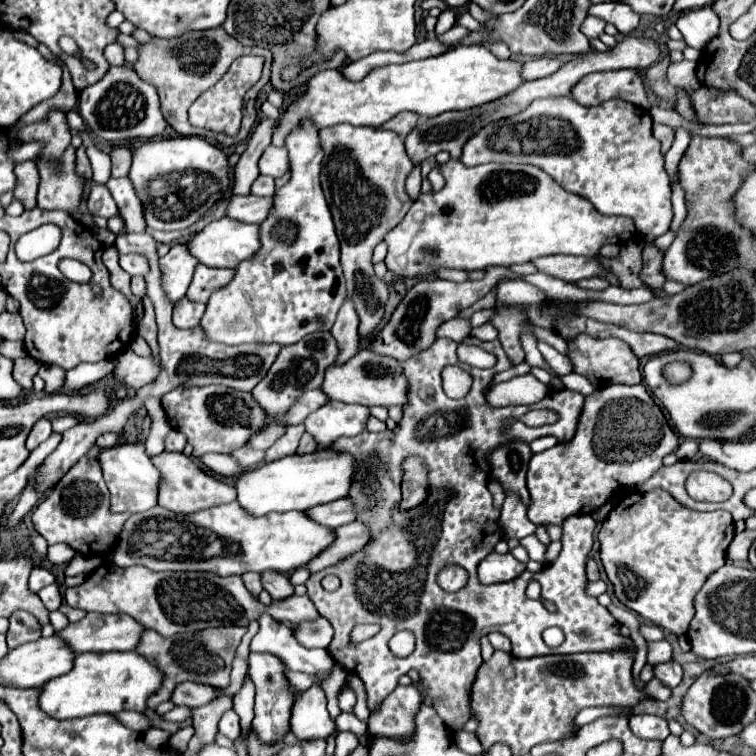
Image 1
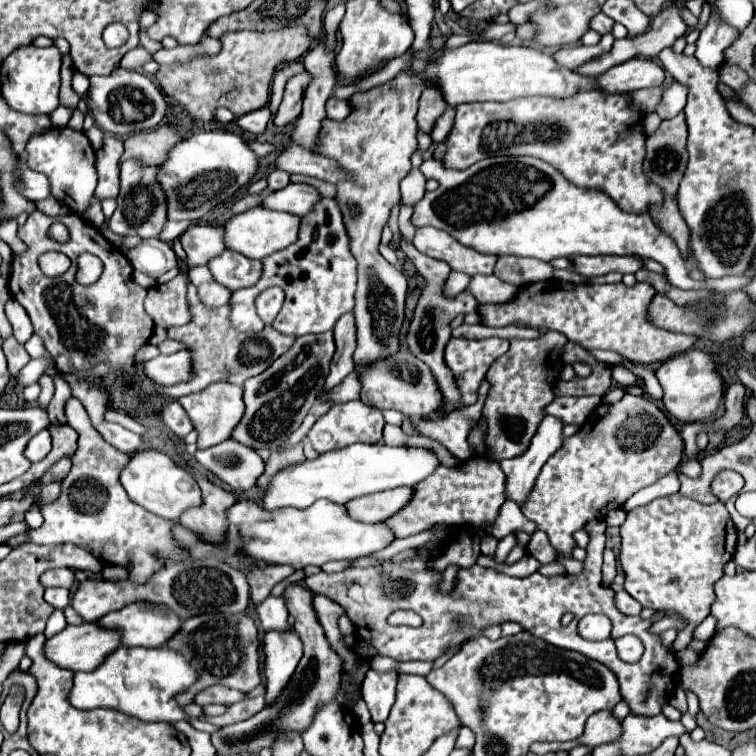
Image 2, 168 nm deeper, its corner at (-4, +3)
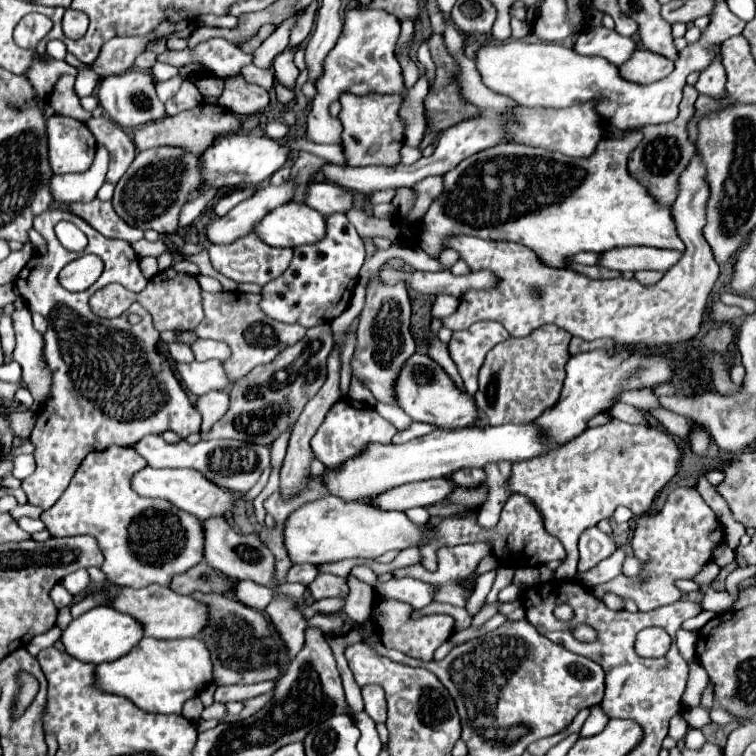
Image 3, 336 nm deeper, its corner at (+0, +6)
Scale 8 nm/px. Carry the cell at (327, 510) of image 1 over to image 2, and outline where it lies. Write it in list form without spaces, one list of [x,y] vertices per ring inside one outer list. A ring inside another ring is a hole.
[[[397,487],[397,489],[367,495],[367,497],[359,497],[351,501],[347,509],[351,509],[351,517],[355,517],[357,521],[379,523],[399,513],[411,499],[413,499],[411,487]]]

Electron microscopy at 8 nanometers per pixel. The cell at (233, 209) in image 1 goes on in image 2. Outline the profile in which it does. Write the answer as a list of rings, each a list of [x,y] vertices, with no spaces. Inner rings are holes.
[[[289,183],[285,189],[275,191],[263,199],[265,209],[281,209],[295,215],[309,215],[321,201],[321,193],[305,183]]]

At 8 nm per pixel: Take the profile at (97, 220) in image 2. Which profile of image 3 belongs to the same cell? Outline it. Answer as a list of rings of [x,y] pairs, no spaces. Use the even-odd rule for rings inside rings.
[[[101,144],[97,146],[97,156],[93,166],[87,172],[81,174],[65,174],[65,176],[53,176],[49,180],[49,190],[51,196],[57,202],[93,202],[97,196],[97,190],[105,182],[105,172],[107,172],[107,162],[109,154],[107,148]]]

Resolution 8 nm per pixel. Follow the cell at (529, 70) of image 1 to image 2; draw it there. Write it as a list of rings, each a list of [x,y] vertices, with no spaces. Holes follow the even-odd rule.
[[[607,33],[601,37],[601,41],[597,45],[578,45],[573,47],[563,47],[557,53],[553,53],[555,61],[559,61],[561,65],[567,65],[569,69],[575,69],[584,63],[601,57],[603,53],[607,53],[611,49],[611,43],[615,41],[615,37],[611,33]]]

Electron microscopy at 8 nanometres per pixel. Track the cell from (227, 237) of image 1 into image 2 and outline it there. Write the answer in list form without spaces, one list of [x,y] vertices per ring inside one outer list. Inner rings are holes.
[[[263,207],[249,209],[241,215],[235,215],[231,221],[225,223],[225,233],[227,233],[227,249],[235,249],[247,257],[269,257],[275,251],[285,249],[287,245],[293,245],[297,241],[297,233],[301,227],[301,217],[293,213],[283,213],[283,211],[271,211]]]

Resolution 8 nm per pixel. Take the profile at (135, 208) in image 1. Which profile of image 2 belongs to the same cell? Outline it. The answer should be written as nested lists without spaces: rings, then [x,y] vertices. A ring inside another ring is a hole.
[[[129,159],[121,163],[121,189],[117,197],[117,209],[111,215],[109,229],[119,235],[139,235],[143,239],[147,237],[159,237],[163,231],[163,225],[167,223],[167,197],[157,181],[157,167],[145,167],[137,159]]]

